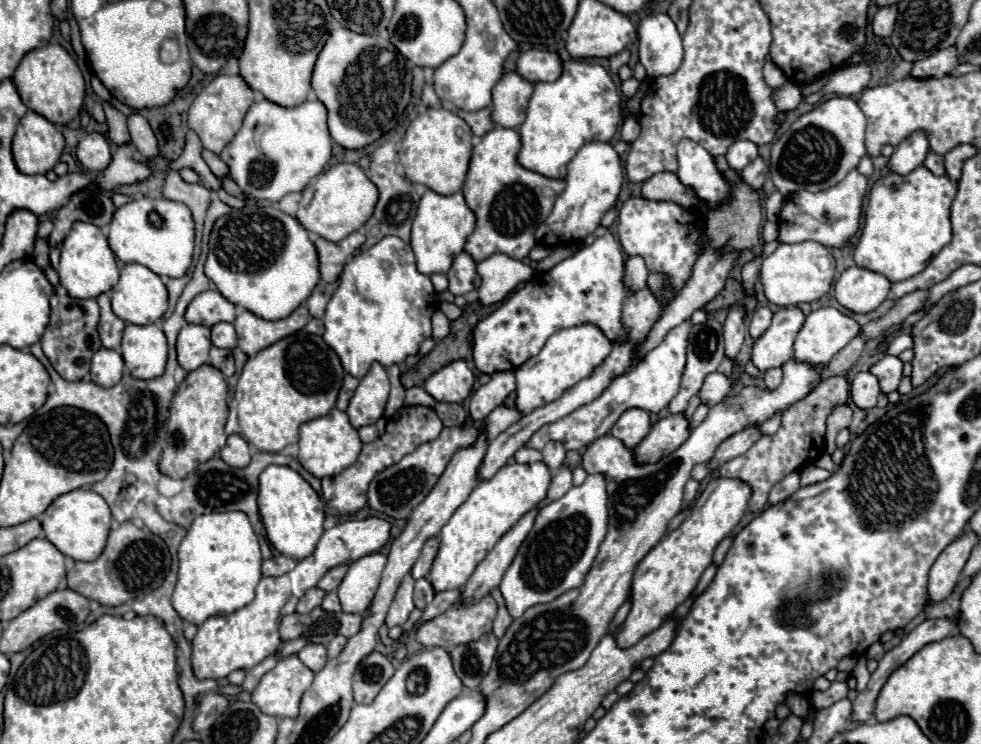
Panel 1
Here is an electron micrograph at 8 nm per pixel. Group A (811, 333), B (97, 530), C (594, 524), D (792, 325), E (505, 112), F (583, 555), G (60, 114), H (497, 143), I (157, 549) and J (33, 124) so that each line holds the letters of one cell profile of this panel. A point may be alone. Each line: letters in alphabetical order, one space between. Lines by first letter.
A
B
C F
D
E
G
H
I
J

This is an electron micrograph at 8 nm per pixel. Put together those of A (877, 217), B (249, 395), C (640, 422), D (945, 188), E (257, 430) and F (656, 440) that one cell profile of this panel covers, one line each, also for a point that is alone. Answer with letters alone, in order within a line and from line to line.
A D
B E
C
F

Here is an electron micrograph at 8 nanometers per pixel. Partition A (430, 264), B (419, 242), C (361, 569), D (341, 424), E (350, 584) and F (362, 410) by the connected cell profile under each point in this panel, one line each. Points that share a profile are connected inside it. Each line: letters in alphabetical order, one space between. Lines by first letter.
A B
C E
D
F

